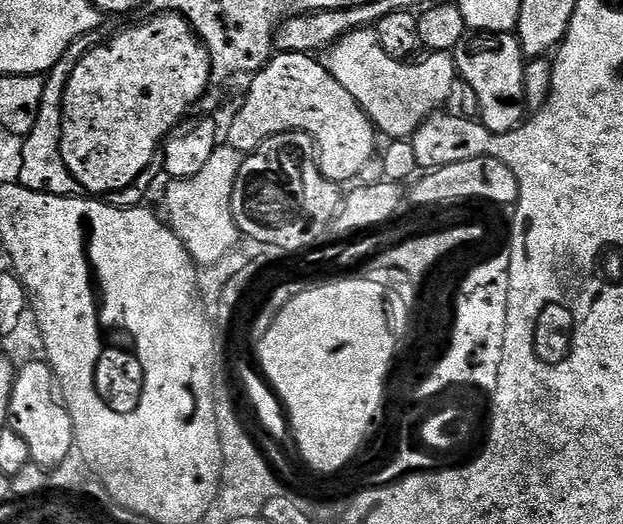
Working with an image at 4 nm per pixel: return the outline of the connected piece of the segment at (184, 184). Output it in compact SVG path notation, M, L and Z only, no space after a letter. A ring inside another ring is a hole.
M220 144L215 148L212 157L208 159L207 165L200 173L195 174L188 179L170 179L165 190L165 206L167 208L167 217L169 226L174 230L187 252L195 262L202 267L209 267L217 263L221 258L230 254L232 250L238 247L241 240L241 233L232 216L232 198L233 187L236 185L237 174L240 173L243 165L244 153L236 150L235 147L228 144Z

